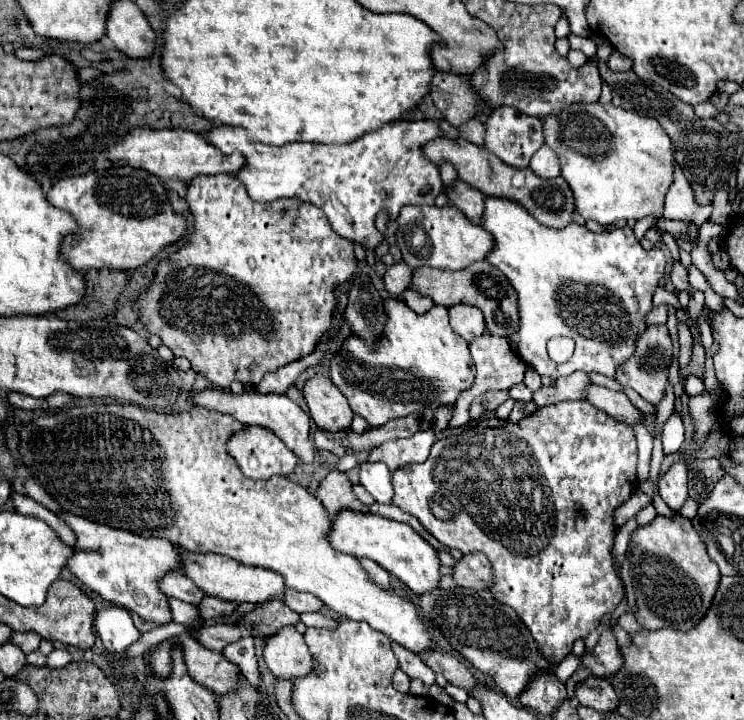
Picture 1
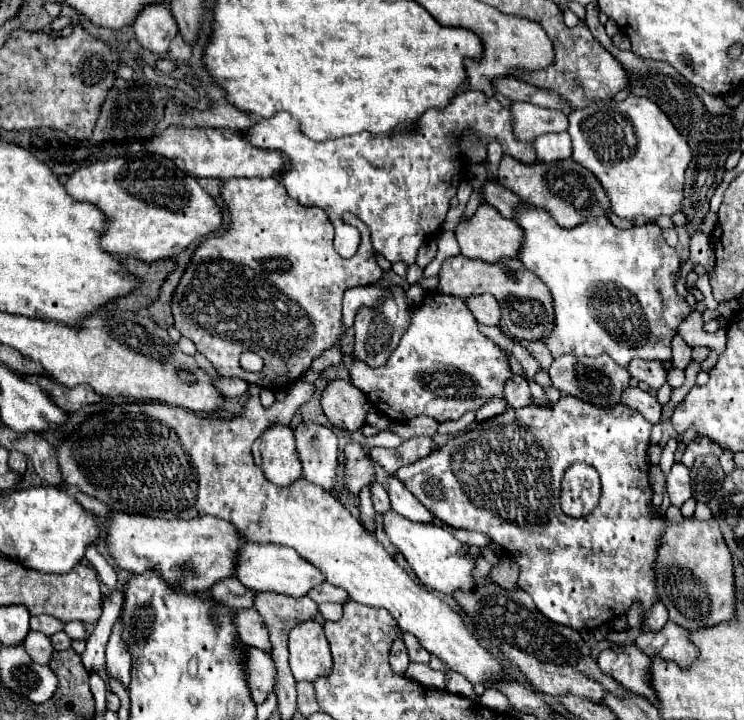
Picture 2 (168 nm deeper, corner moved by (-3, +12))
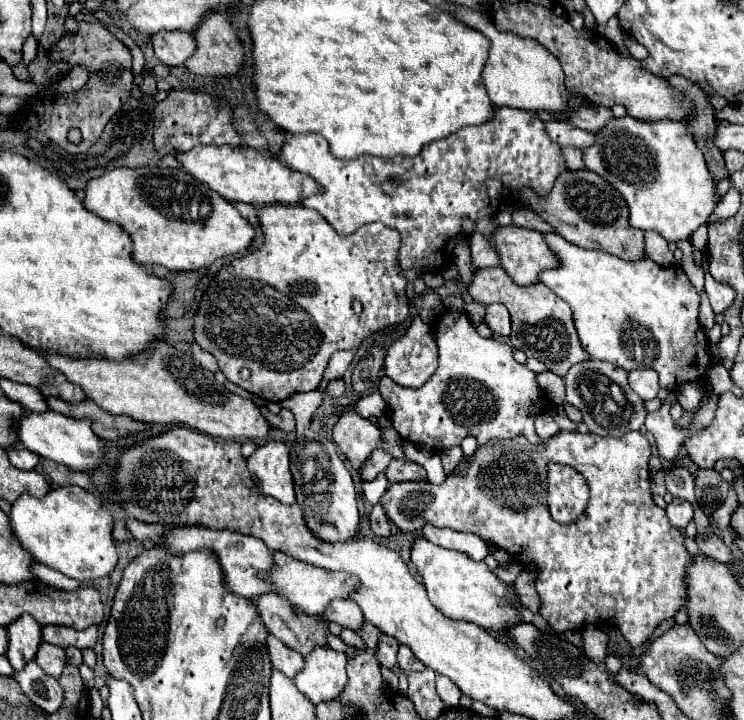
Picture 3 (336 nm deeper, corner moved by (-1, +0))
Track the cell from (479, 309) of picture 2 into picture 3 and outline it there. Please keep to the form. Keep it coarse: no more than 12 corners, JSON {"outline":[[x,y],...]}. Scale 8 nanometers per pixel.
{"outline":[[504,304],[486,306],[486,324],[500,336],[510,334],[510,312]]}

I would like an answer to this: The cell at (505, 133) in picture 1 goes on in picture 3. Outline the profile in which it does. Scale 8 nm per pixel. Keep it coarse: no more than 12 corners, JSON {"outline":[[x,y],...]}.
{"outline":[[546,122],[548,136],[560,146],[590,148],[596,134],[572,122]]}

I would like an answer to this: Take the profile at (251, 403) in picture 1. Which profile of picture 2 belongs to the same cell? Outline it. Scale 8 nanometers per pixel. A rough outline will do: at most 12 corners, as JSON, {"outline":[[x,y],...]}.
{"outline":[[300,422],[294,432],[302,478],[332,492],[338,438]]}

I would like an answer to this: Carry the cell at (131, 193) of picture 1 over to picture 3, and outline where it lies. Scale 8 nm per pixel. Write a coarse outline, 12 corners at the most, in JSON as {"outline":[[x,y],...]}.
{"outline":[[116,168],[84,206],[142,266],[200,270],[252,224],[174,168]]}

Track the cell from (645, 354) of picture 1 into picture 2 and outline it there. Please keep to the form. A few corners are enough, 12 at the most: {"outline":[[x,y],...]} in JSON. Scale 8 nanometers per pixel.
{"outline":[[634,358],[628,364],[632,378],[658,390],[666,372],[656,360]]}

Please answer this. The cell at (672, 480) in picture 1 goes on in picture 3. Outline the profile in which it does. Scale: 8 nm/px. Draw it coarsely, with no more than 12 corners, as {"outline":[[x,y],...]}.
{"outline":[[674,498],[668,508],[668,520],[684,530],[694,516],[694,506]]}

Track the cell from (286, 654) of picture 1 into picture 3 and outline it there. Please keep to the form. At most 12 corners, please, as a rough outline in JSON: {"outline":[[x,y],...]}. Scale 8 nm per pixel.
{"outline":[[314,648],[294,678],[312,704],[340,698],[346,656]]}

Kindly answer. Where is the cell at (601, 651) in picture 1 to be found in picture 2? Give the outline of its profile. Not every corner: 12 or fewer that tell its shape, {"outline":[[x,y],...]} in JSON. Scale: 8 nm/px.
{"outline":[[630,642],[606,648],[598,666],[654,702],[650,658]]}

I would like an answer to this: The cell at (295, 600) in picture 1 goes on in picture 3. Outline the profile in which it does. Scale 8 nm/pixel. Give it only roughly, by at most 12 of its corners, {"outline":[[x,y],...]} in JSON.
{"outline":[[332,600],[324,614],[350,630],[364,626],[354,600]]}

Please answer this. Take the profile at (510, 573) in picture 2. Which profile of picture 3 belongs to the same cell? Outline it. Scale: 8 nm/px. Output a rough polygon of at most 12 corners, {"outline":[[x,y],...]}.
{"outline":[[528,572],[514,582],[522,604],[538,613],[538,592]]}

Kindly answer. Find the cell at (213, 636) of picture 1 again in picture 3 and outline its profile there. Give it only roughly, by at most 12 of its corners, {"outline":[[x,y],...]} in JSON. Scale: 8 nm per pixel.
{"outline":[[268,636],[268,652],[276,670],[294,678],[304,658],[276,636]]}

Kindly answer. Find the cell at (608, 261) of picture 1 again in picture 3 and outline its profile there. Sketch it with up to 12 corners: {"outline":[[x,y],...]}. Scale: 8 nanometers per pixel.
{"outline":[[546,234],[590,358],[706,382],[700,294],[680,266]]}

